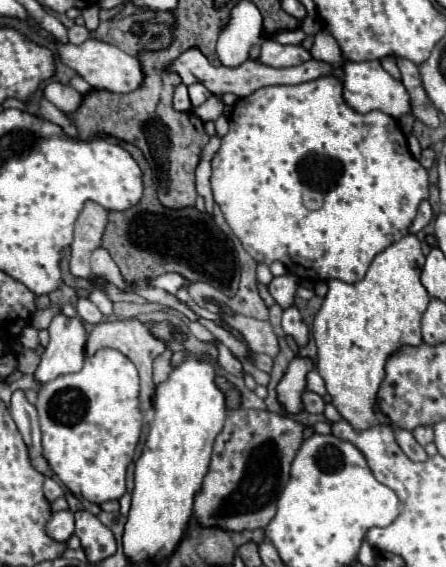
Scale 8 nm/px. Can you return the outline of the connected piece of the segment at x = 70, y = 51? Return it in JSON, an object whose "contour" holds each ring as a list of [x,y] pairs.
{"contour":[[[87,39],[83,45],[57,43],[57,49],[59,49],[59,55],[61,55],[61,61],[67,67],[75,69],[87,83],[93,85],[93,89],[105,89],[105,91],[113,91],[113,93],[131,93],[131,91],[139,89],[145,81],[141,61],[137,57],[123,53],[115,45],[101,43],[97,39]]]}

